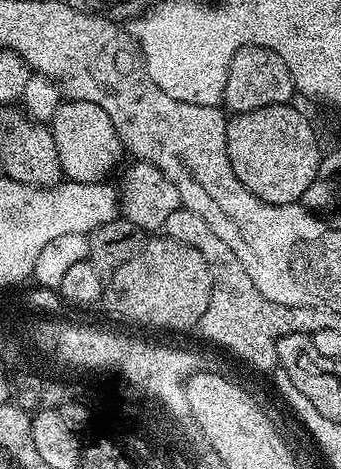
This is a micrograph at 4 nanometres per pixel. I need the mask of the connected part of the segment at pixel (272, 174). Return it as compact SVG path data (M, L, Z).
M291 104L265 106L261 110L251 110L232 115L227 122L227 157L233 166L233 174L250 192L257 194L270 204L294 204L306 197L314 180L320 179L319 136L303 112L298 112Z

